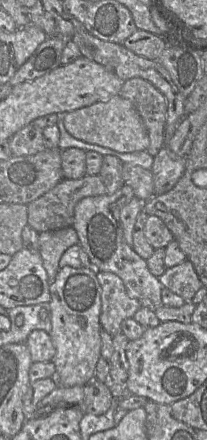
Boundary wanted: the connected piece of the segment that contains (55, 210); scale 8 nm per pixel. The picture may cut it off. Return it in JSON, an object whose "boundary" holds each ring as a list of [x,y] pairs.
{"boundary":[[[85,175],[79,179],[62,179],[54,188],[27,204],[28,226],[39,233],[72,227],[77,203],[85,197],[107,194],[99,175]]]}

